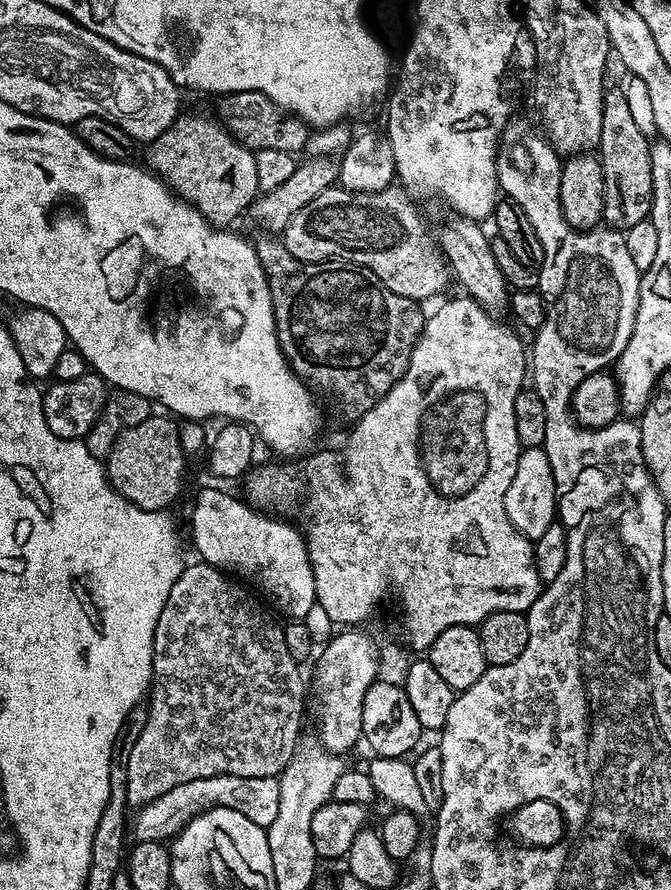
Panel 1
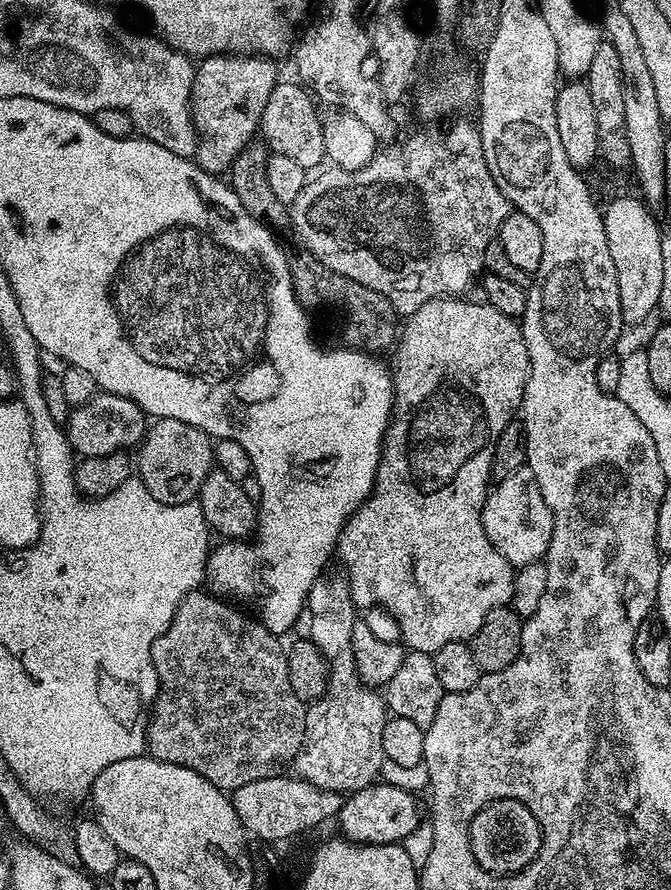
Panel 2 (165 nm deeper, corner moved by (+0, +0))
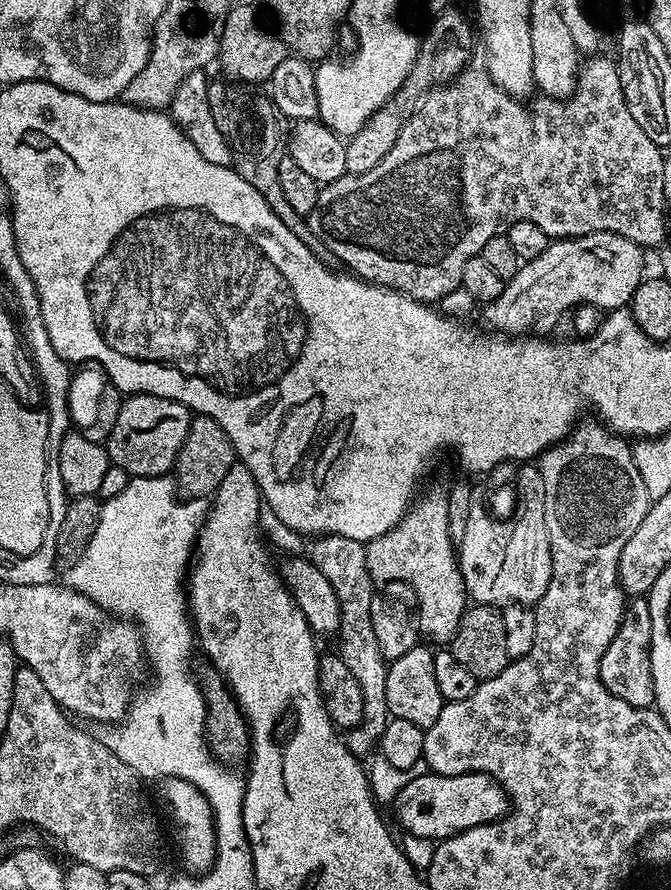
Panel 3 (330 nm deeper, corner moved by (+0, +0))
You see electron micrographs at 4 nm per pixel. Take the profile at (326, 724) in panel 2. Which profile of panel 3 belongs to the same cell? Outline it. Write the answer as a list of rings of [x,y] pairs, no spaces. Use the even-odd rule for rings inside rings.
[[[317,536],[311,541],[310,561],[330,580],[341,604],[341,624],[338,639],[341,644],[338,655],[350,666],[350,674],[358,678],[364,699],[364,720],[347,733],[346,743],[351,752],[361,758],[375,749],[382,738],[382,730],[389,722],[386,706],[386,674],[389,661],[378,650],[378,638],[374,638],[374,626],[370,622],[370,602],[374,595],[374,581],[366,566],[366,547],[361,541],[341,536]]]

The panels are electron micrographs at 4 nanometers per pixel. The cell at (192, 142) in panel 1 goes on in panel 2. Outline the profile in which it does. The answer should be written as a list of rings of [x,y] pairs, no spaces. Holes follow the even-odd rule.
[[[221,54],[203,57],[192,80],[192,122],[196,126],[197,164],[206,172],[224,174],[240,151],[253,143],[262,110],[278,82],[275,59],[263,54]]]

